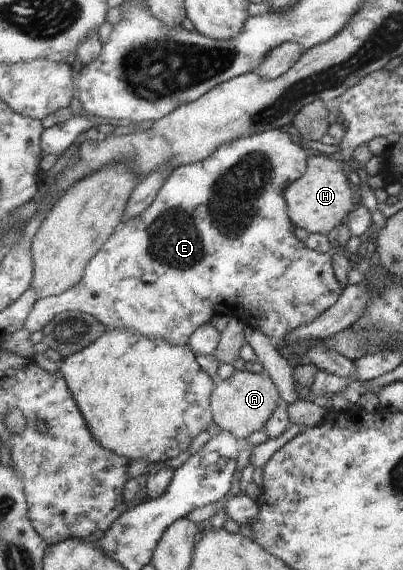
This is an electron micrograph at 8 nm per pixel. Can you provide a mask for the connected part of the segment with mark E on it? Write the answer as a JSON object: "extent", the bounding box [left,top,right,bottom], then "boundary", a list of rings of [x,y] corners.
{"extent":[24,129,343,346],"boundary":[[[275,129],[243,137],[218,148],[215,153],[203,162],[175,169],[166,180],[164,188],[157,195],[155,202],[140,217],[127,222],[121,222],[113,236],[109,238],[105,246],[89,263],[80,283],[63,294],[39,299],[35,303],[31,314],[29,314],[24,327],[30,333],[37,332],[37,330],[43,330],[46,324],[49,324],[53,318],[61,313],[81,311],[93,315],[111,328],[127,329],[134,333],[145,335],[150,339],[164,338],[168,343],[175,346],[187,346],[192,334],[197,329],[200,329],[203,325],[211,324],[218,316],[232,316],[233,310],[236,309],[239,310],[239,318],[241,320],[245,320],[249,324],[255,324],[255,327],[269,339],[275,338],[278,342],[282,342],[289,333],[292,333],[292,330],[317,320],[325,310],[336,304],[340,294],[343,292],[343,287],[339,286],[331,268],[331,256],[312,251],[291,234],[293,226],[291,226],[292,221],[289,218],[288,202],[284,194],[289,188],[290,182],[296,181],[303,176],[309,151],[304,149],[302,145],[291,142],[287,133],[288,130]]]}

